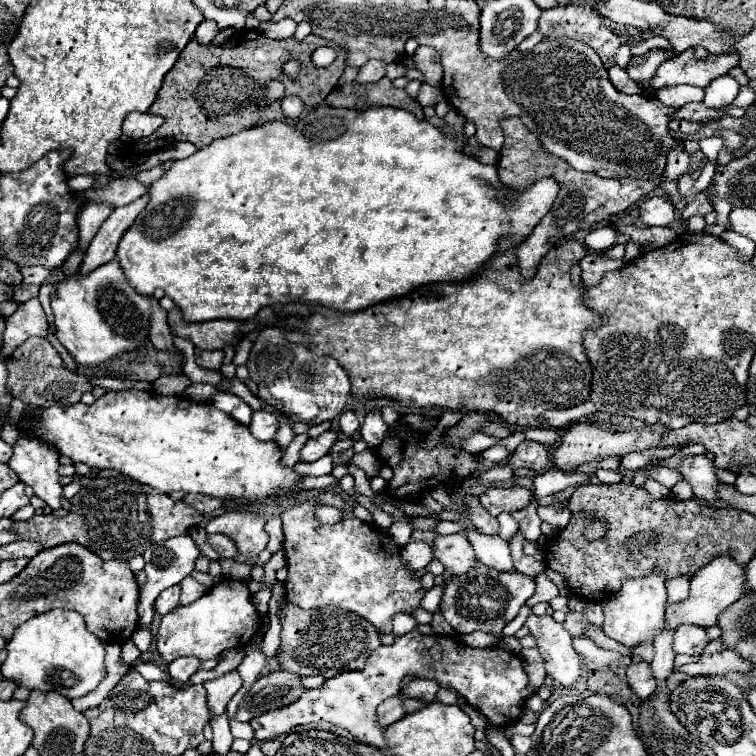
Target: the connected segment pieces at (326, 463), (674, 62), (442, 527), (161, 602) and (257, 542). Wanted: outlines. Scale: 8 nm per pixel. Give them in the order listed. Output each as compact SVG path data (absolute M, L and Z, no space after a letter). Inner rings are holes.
M324 456L316 462L298 462L294 466L294 470L302 476L324 476L324 474L330 474L332 472L332 458L330 456Z
M686 50L680 56L666 60L658 66L656 76L650 80L652 88L668 88L676 84L692 84L706 88L718 76L726 76L732 68L738 66L738 52L708 56L706 60L696 60L694 50Z
M440 520L436 522L436 526L432 528L436 534L456 534L456 532L464 532L464 526L460 522L446 522Z
M180 586L168 588L166 592L162 592L162 596L158 596L156 600L156 612L158 614L168 614L178 606L178 598L180 598Z
M224 512L206 524L206 532L224 534L234 540L240 554L256 560L258 554L268 544L268 534L264 532L266 520L252 512Z

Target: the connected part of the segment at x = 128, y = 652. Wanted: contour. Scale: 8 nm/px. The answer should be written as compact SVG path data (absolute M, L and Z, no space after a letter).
M130 640L130 642L126 642L126 646L122 646L122 660L126 662L126 664L134 664L138 658L140 658L140 650L134 646L134 642Z

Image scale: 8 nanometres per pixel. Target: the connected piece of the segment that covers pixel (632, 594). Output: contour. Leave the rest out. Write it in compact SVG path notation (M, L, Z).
M654 568L646 576L630 578L622 584L618 592L614 592L604 604L604 624L602 630L606 636L614 638L616 642L624 646L636 646L642 642L652 642L656 634L660 634L664 626L664 604L666 604L666 576L658 568Z

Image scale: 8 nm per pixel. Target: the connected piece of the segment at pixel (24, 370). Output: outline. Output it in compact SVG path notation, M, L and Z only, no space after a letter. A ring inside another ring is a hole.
M30 338L26 340L10 358L8 358L8 382L6 390L12 398L22 400L32 408L48 408L52 404L76 404L80 402L84 392L92 390L90 376L70 372L60 354L52 348L46 338Z

